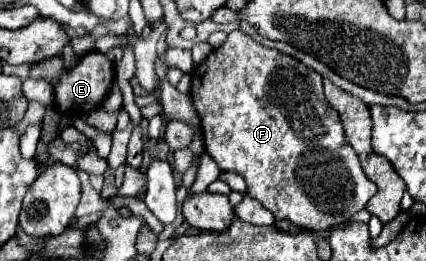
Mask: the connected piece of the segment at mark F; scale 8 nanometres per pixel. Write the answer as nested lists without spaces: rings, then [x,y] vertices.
[[[235,30],[227,36],[225,44],[217,50],[213,50],[209,54],[209,58],[199,64],[193,74],[191,74],[191,100],[201,116],[201,126],[203,126],[203,140],[205,140],[205,148],[207,152],[215,158],[215,162],[219,164],[221,170],[231,170],[231,172],[237,172],[245,178],[247,182],[247,196],[259,200],[267,210],[273,212],[273,216],[277,220],[291,220],[295,226],[299,228],[309,228],[309,230],[317,230],[317,232],[323,232],[335,224],[343,224],[343,222],[349,222],[351,216],[359,210],[365,208],[365,204],[369,202],[369,198],[377,192],[377,186],[365,176],[365,172],[361,170],[361,164],[359,164],[359,158],[357,154],[351,150],[351,146],[347,144],[345,140],[345,134],[343,134],[343,126],[341,126],[341,120],[339,120],[339,114],[337,110],[333,110],[325,96],[323,96],[323,76],[317,74],[315,70],[311,72],[311,68],[307,68],[303,62],[297,62],[295,58],[283,54],[283,52],[277,52],[277,50],[271,50],[271,48],[263,48],[261,44],[257,44],[253,38],[249,38],[245,32],[241,30]]]

